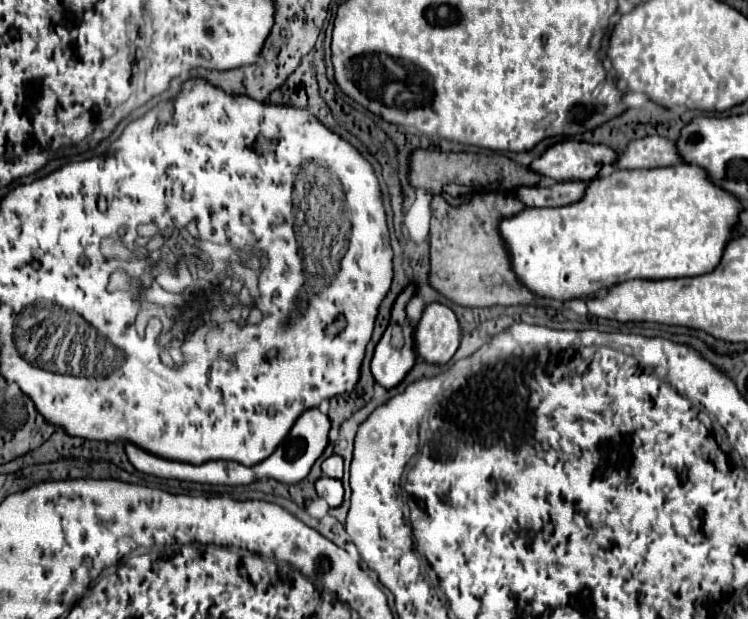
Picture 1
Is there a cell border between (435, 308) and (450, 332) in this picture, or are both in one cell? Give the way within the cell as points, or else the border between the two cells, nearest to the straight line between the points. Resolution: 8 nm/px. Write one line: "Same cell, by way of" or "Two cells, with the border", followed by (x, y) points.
Same cell, by way of (449, 327)

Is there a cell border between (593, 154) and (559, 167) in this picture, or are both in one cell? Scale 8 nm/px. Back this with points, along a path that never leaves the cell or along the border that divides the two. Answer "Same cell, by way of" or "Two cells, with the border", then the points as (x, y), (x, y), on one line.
Same cell, by way of (578, 162)

